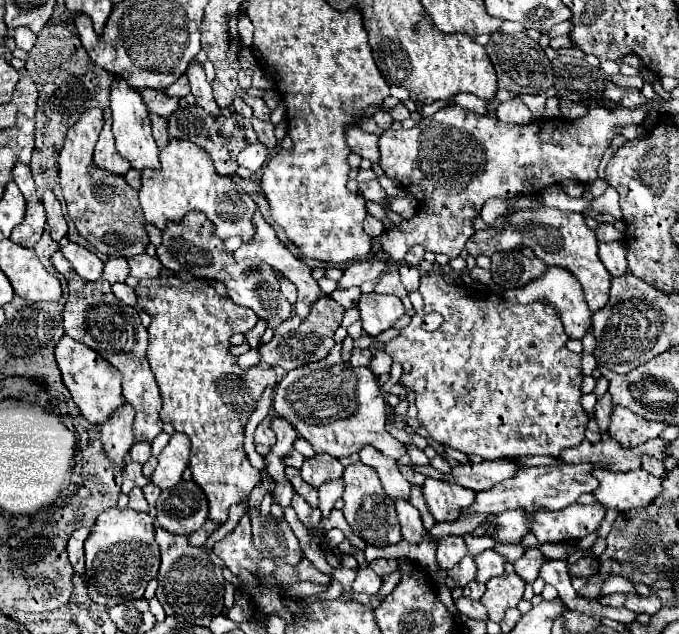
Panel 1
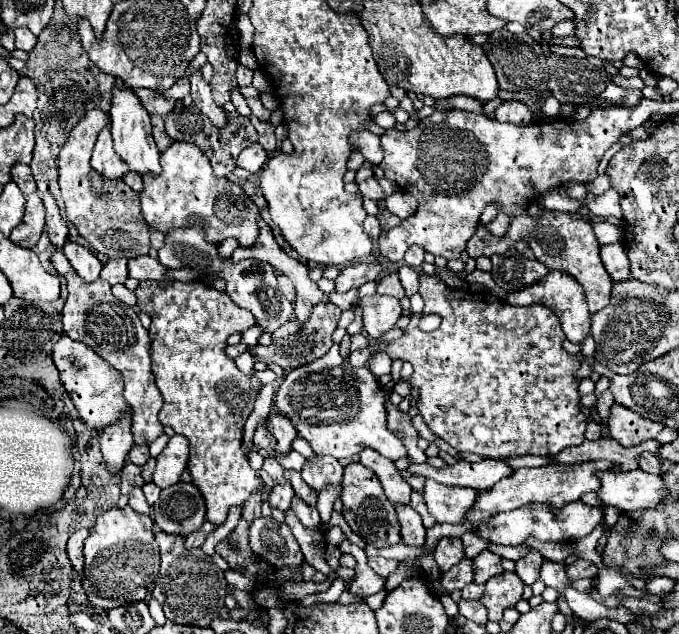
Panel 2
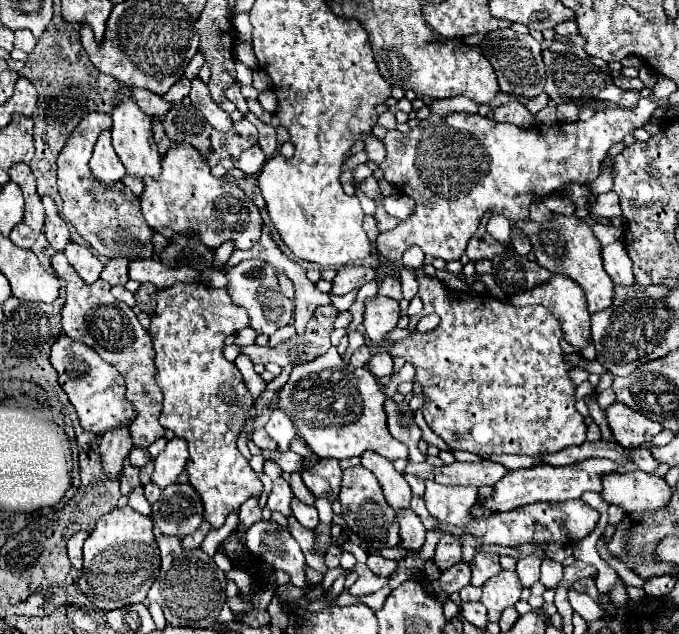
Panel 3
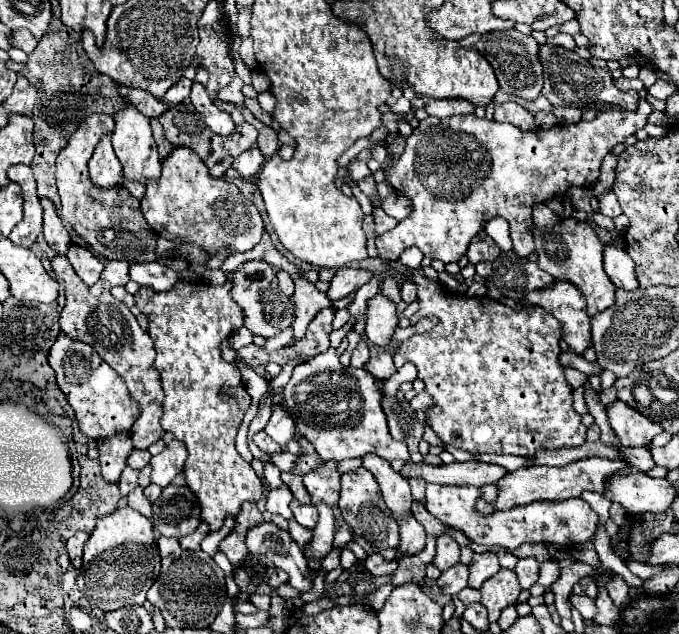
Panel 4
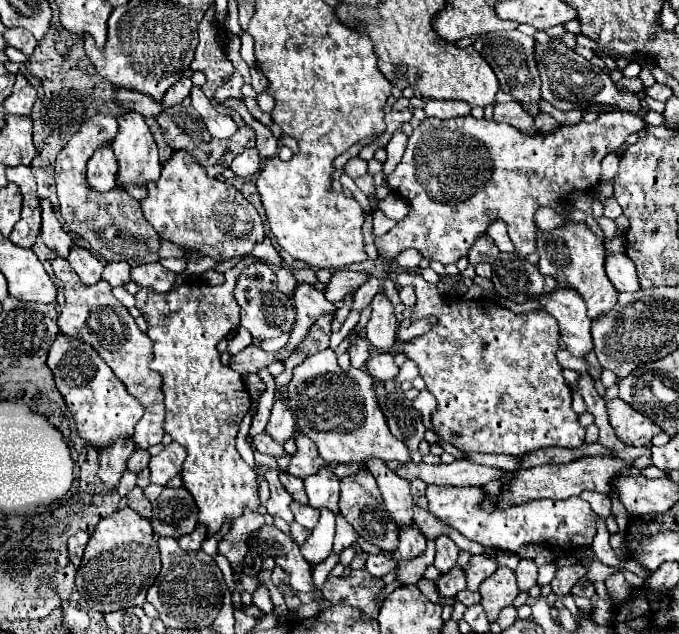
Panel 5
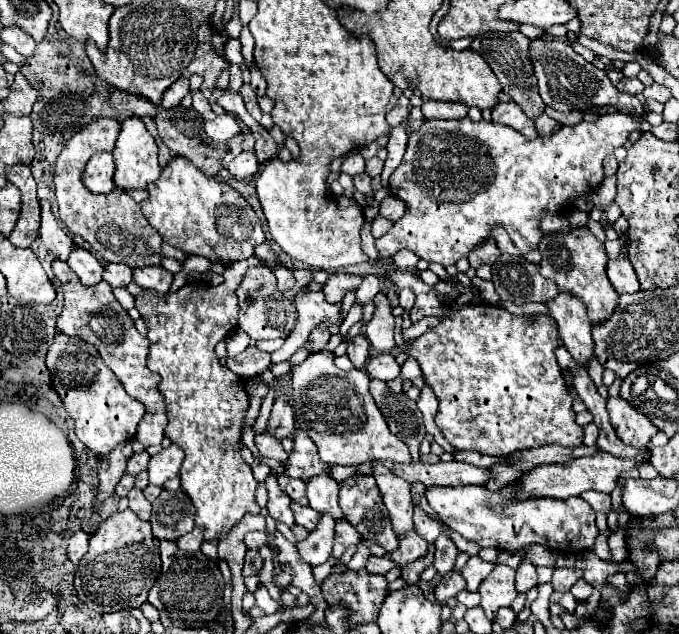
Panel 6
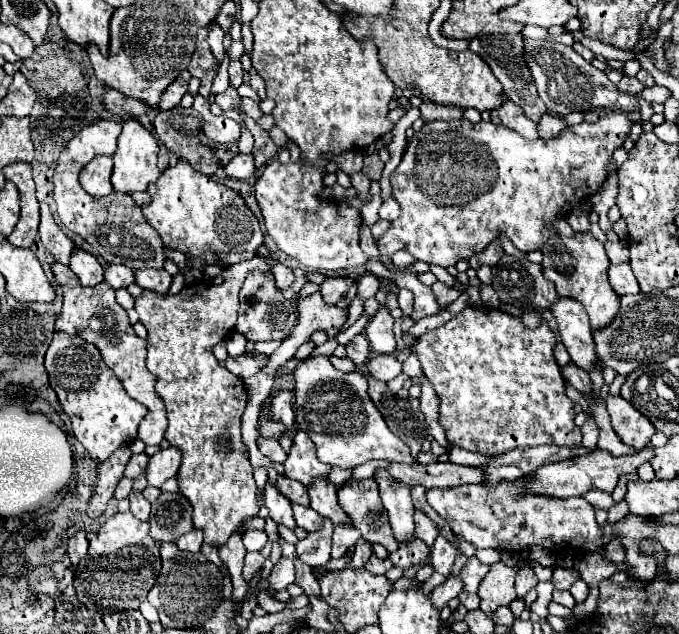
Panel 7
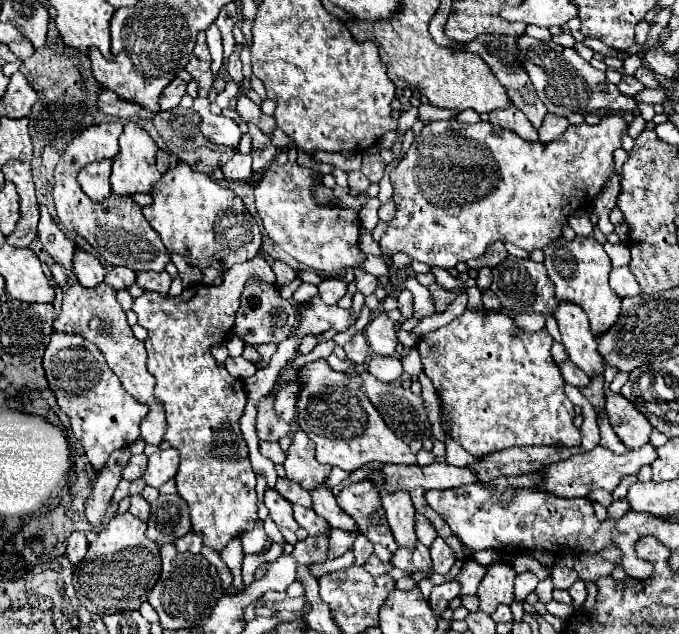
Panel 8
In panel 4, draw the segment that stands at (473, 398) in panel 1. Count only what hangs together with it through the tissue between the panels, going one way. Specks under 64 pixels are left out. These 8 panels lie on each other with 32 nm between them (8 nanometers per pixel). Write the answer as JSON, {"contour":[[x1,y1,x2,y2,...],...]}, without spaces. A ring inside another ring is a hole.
{"contour":[[416,270,416,272,410,272,410,276,400,276,400,282,414,282,416,288,418,288,418,302,420,302,420,308,416,314,412,314,410,322,416,324,420,318,424,316,438,316,438,324,434,326,434,330,426,332,426,334,416,334,412,336,410,340,402,342,398,346,398,354,404,354,408,362,414,362,416,368,418,368,418,378,424,380,426,384,426,392,434,398,434,408,430,408,426,412,426,418,430,422,430,428,438,434,438,438,442,438,444,444,450,444,454,448,460,448,460,450,466,450,470,454,480,454,480,452,494,452,494,454,516,454,516,456,532,456,536,454,538,450,554,450,554,448,572,448,572,446,580,446,584,444,586,440,586,426,580,422,580,414,574,412,572,408,572,386,566,382,564,378,564,366,558,362,558,354,560,354,560,338,562,338,562,332,560,332,560,324,558,320,546,312,544,308,540,306,534,306,534,308,524,308,524,310,514,310,510,306,504,306,488,296,480,296,480,298,466,298,462,294,452,294,448,290,440,290,440,284,438,282,430,282,422,276,422,270]]}

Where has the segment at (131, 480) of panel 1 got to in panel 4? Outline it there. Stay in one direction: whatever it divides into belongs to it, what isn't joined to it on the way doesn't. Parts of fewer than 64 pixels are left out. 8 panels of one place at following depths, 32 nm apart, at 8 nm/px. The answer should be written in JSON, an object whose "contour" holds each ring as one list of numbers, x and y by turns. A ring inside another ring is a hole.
{"contour":[[126,466,124,472,122,472,122,478,118,482,120,494,128,496,128,492,132,492,136,486,138,486,138,470,132,470,130,466]]}

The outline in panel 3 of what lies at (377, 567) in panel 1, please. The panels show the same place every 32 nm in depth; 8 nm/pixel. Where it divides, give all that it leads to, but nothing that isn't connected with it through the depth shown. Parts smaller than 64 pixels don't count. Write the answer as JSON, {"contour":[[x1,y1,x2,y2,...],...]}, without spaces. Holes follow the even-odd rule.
{"contour":[[370,554,366,566,368,566,376,576,390,576,390,574,396,570,398,562,396,562,396,560,386,560,386,558,382,558,380,554]]}

